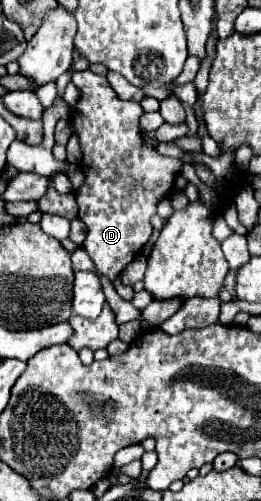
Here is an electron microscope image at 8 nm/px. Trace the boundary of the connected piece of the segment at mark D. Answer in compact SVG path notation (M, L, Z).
M86 69L74 72L72 83L80 89L80 97L76 105L72 105L70 109L70 121L72 121L70 127L72 133L78 135L82 149L80 169L84 173L84 183L76 191L76 203L78 203L78 217L84 221L88 231L84 249L102 275L106 275L108 279L116 279L150 239L152 235L150 219L156 215L156 205L170 195L174 179L182 169L182 161L164 157L154 147L144 143L144 135L140 133L140 115L144 113L144 109L136 101L122 101L114 93L106 77Z

